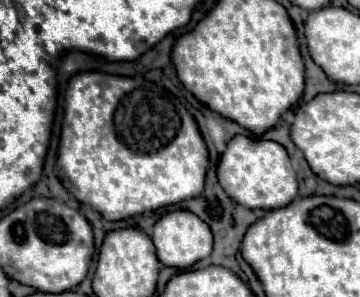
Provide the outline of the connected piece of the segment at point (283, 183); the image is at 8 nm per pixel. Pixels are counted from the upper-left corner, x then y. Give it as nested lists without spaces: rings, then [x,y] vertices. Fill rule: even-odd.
[[[243,134],[233,136],[221,154],[217,178],[229,198],[247,208],[283,208],[297,196],[297,174],[291,166],[287,150],[279,142],[265,138],[251,138]]]

